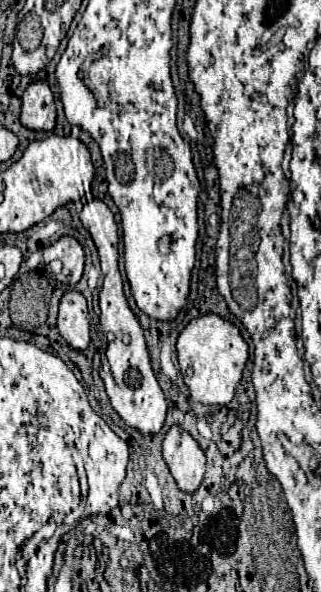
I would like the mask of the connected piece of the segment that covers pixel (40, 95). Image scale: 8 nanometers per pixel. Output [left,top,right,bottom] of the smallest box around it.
[20,81,56,131]

